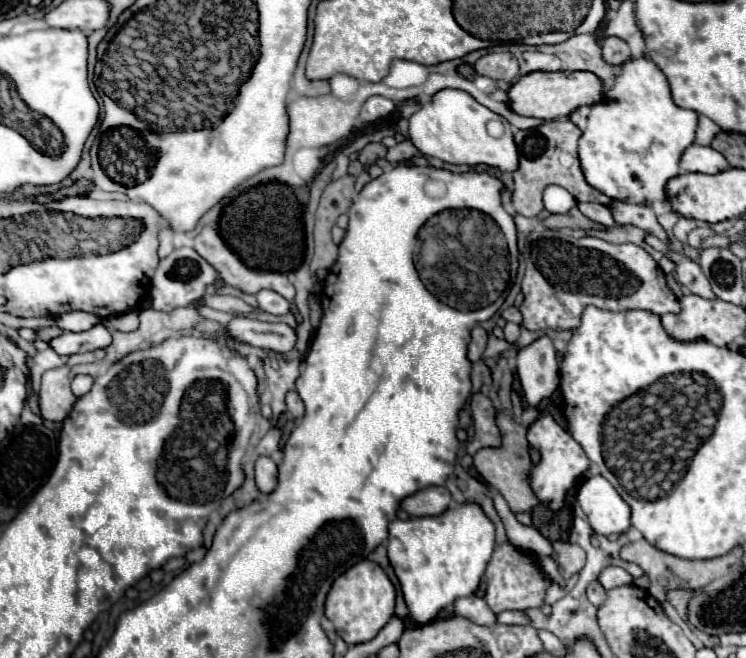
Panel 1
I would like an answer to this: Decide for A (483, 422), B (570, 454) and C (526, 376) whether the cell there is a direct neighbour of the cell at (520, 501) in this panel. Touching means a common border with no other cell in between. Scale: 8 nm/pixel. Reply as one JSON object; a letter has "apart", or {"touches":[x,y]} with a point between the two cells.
{"A":{"touches":[498,432]},"B":{"touches":[531,486]},"C":{"touches":[522,425]}}

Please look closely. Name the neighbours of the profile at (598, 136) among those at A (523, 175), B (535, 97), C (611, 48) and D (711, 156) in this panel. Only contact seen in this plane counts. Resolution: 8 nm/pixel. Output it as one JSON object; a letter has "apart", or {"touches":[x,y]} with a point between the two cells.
{"A":{"touches":[585,176]},"B":{"touches":[601,98]},"C":{"touches":[623,62]},"D":{"touches":[681,156]}}

